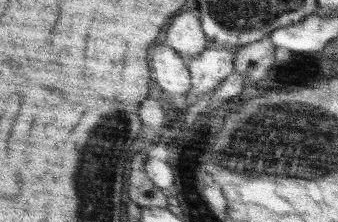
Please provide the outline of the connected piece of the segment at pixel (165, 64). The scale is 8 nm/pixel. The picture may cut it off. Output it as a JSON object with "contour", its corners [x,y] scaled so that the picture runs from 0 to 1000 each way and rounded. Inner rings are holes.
{"contour":[[[473,203],[450,257],[450,329],[456,365],[473,383],[485,419],[530,450],[568,401],[553,266],[518,221]]]}

